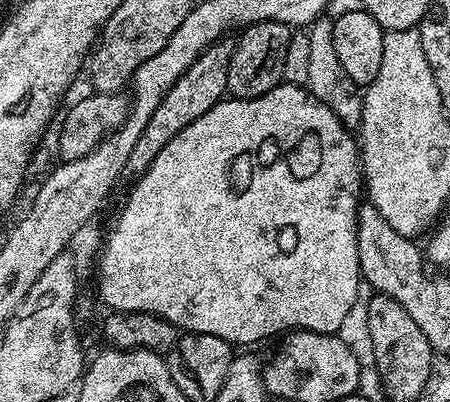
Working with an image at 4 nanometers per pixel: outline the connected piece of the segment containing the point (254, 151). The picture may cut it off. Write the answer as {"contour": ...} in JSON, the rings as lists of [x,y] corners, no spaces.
{"contour":[[[282,83],[275,86],[271,91],[267,91],[262,97],[253,97],[250,101],[240,99],[222,99],[218,105],[211,107],[211,111],[207,111],[207,115],[203,115],[199,119],[195,119],[195,123],[191,123],[183,131],[179,131],[179,135],[175,135],[175,139],[171,139],[171,143],[167,143],[167,147],[163,147],[163,151],[159,151],[159,155],[155,155],[155,163],[151,163],[151,167],[147,172],[140,174],[136,178],[137,181],[133,185],[133,190],[129,193],[129,198],[125,201],[125,206],[121,209],[121,214],[117,217],[117,222],[113,225],[113,230],[109,233],[109,238],[105,241],[105,250],[101,253],[101,282],[98,283],[97,289],[101,292],[101,301],[105,305],[110,305],[110,310],[119,313],[153,313],[156,317],[167,319],[172,325],[177,326],[178,330],[187,333],[206,333],[207,335],[215,335],[219,339],[228,341],[234,347],[253,347],[256,341],[265,341],[268,337],[273,337],[276,333],[284,334],[286,331],[296,331],[298,329],[309,329],[313,333],[328,333],[330,335],[338,332],[337,328],[344,323],[349,317],[349,312],[353,309],[353,304],[357,301],[357,288],[362,288],[363,278],[361,276],[361,268],[359,267],[359,251],[357,250],[357,206],[359,198],[363,193],[363,174],[361,172],[361,158],[359,156],[359,145],[353,137],[350,130],[339,118],[331,111],[331,107],[324,105],[319,99],[315,99],[315,95],[310,93],[308,88]]]}

